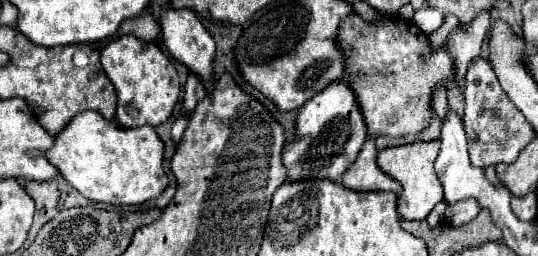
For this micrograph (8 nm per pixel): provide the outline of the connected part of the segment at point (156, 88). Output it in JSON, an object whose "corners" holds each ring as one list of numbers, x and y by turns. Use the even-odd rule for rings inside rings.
{"corners":[[121,35,101,49,101,65,117,89,119,109,115,117,123,127,157,127,173,115,173,109,181,95,181,83,173,63,155,43,141,41,133,35]]}

